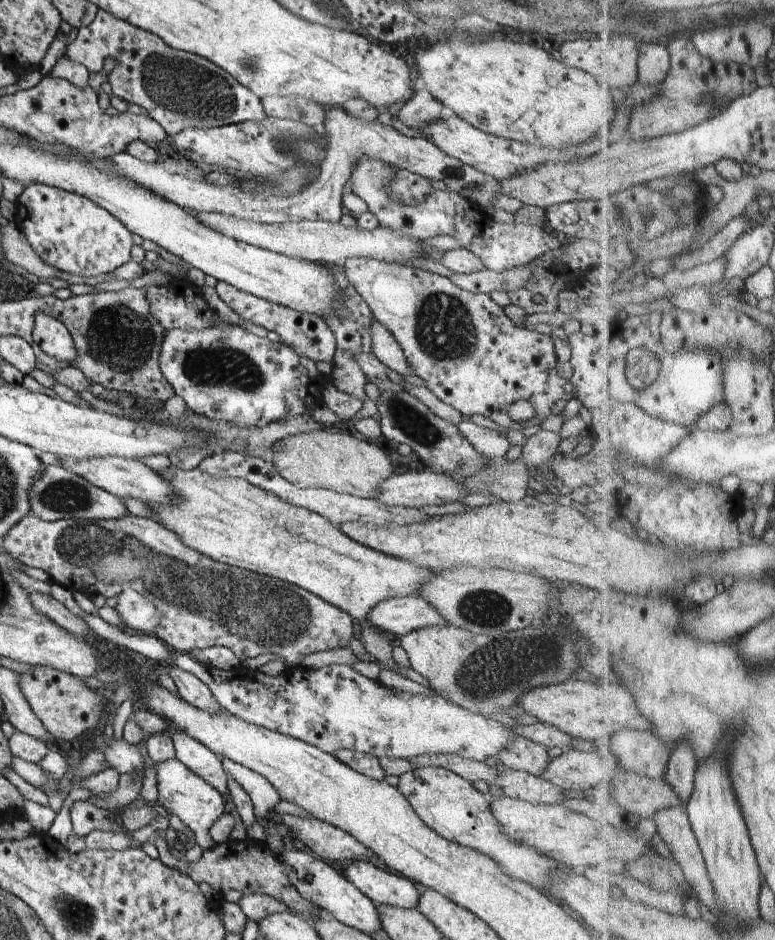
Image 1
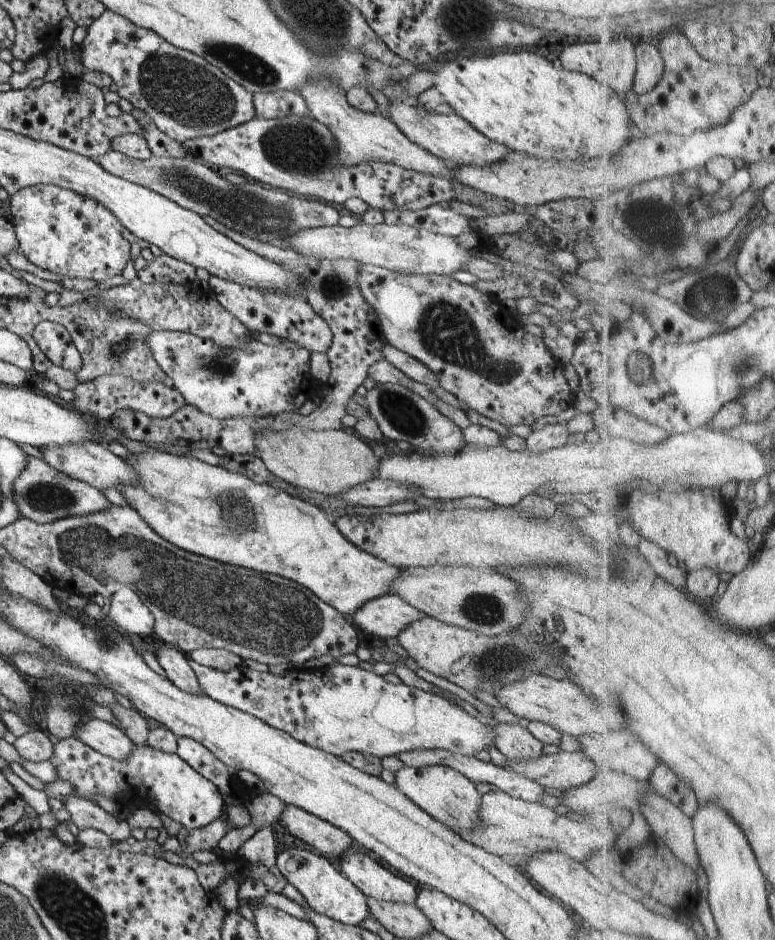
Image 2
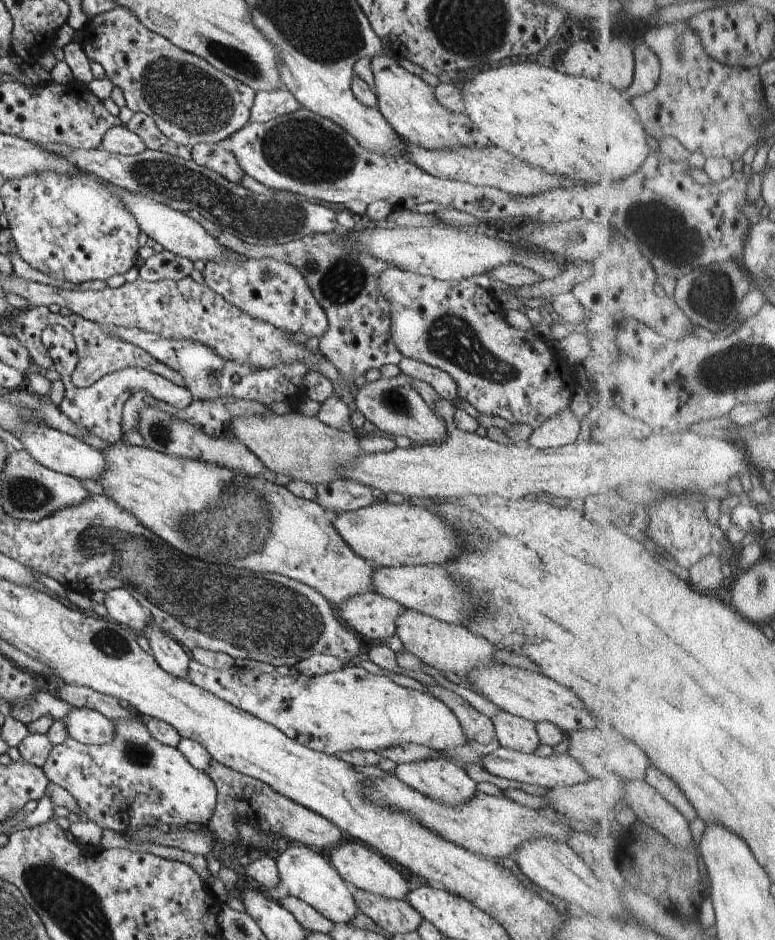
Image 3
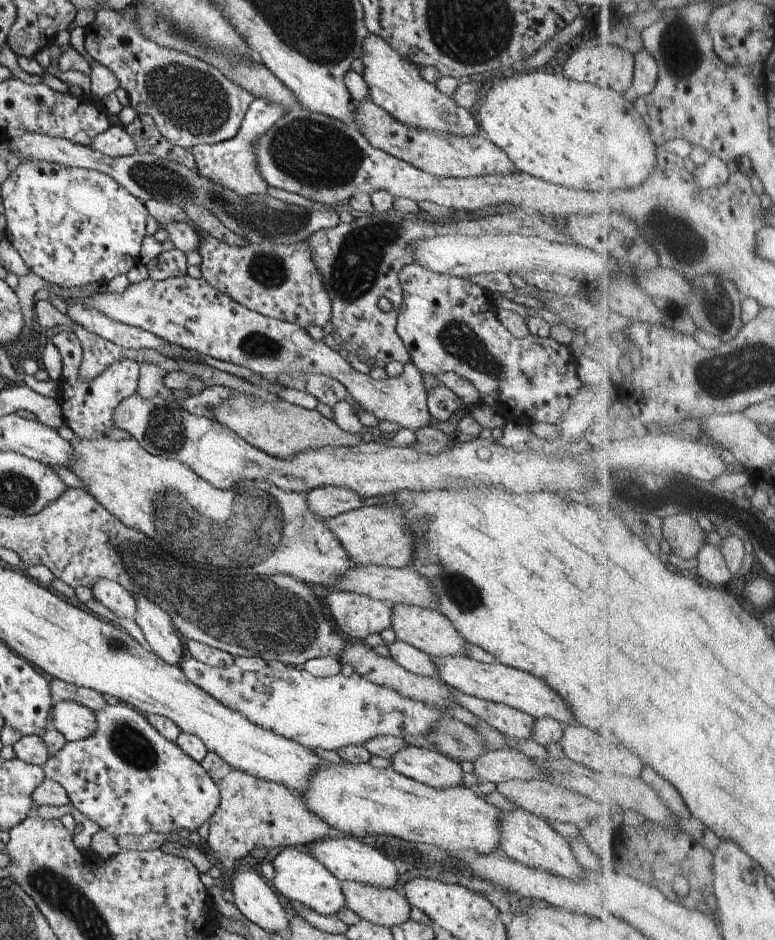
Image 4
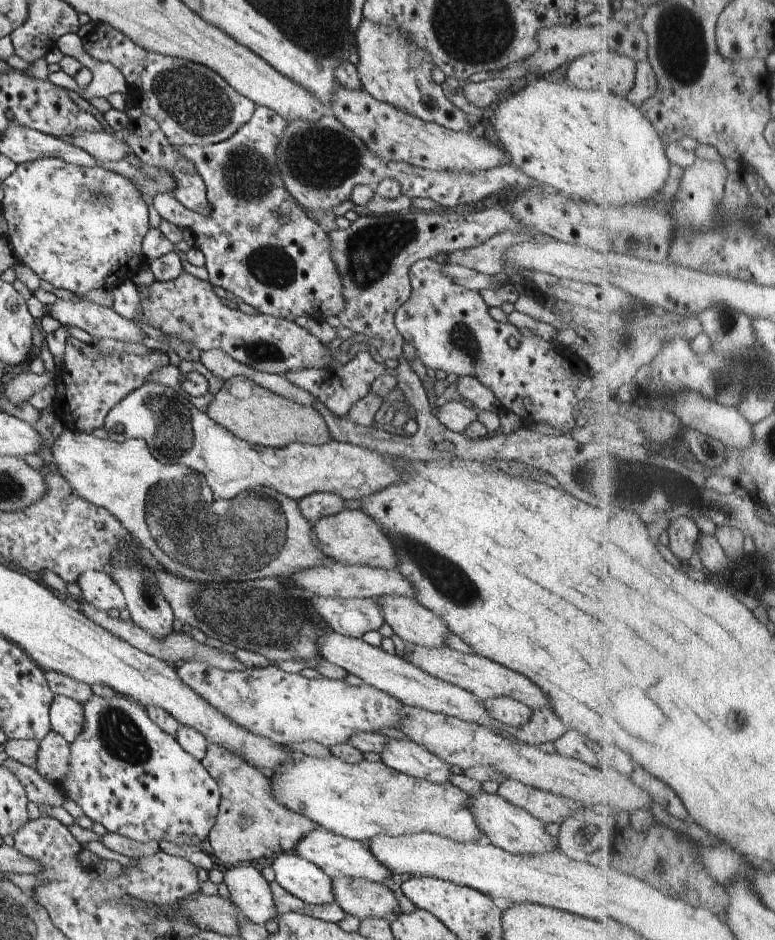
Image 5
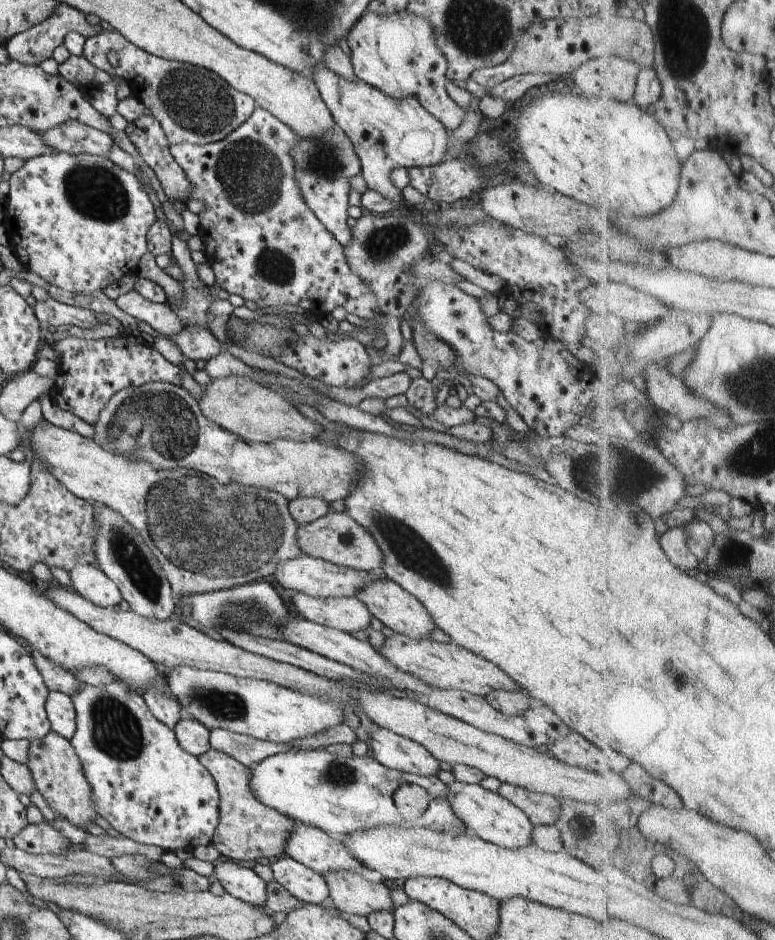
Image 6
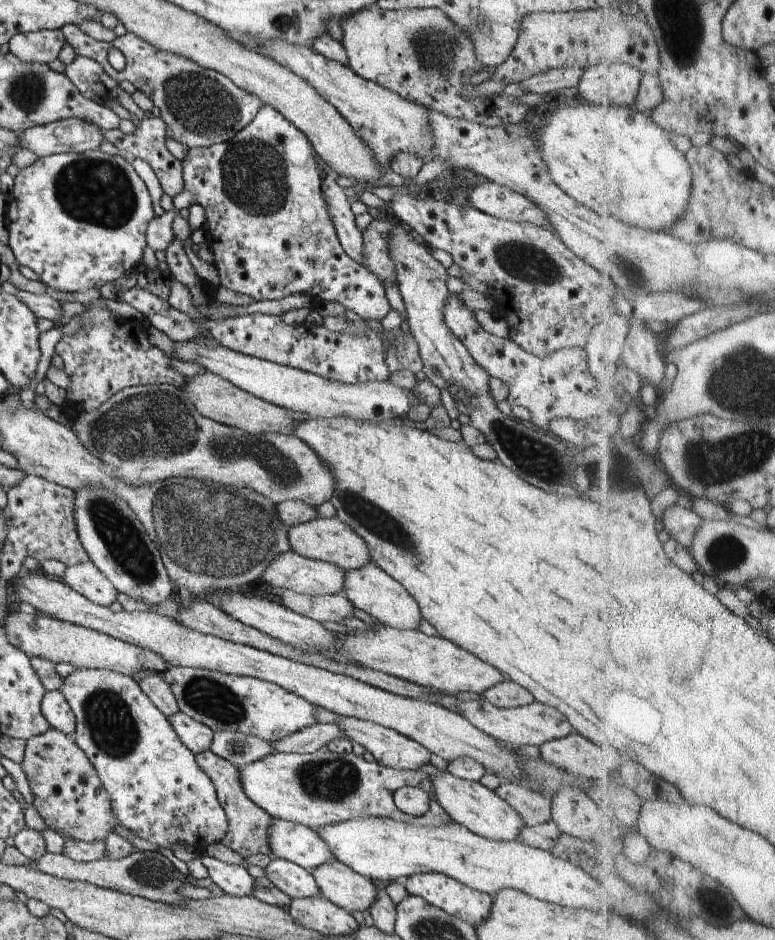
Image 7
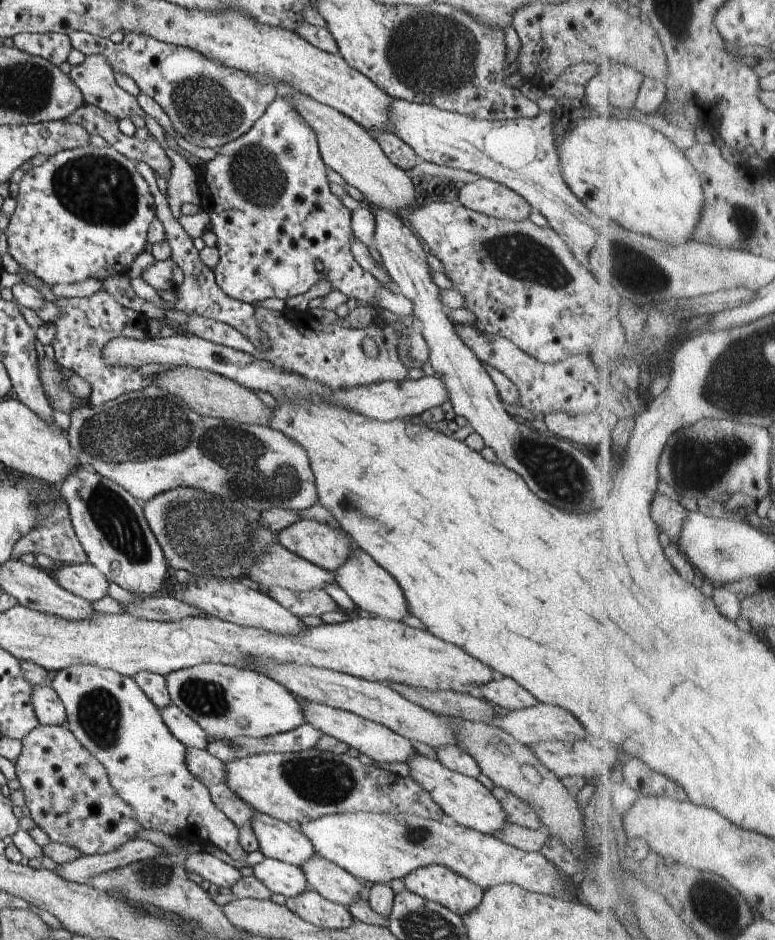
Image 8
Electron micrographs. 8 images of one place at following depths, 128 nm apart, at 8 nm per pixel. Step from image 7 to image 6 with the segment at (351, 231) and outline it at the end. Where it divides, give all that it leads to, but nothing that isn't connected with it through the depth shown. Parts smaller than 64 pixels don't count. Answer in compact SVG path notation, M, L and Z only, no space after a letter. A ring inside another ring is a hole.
M336 125L335 130L326 132L322 138L300 138L290 150L296 168L296 180L308 208L320 219L343 247L352 240L348 221L348 180L361 174L361 162L348 135Z

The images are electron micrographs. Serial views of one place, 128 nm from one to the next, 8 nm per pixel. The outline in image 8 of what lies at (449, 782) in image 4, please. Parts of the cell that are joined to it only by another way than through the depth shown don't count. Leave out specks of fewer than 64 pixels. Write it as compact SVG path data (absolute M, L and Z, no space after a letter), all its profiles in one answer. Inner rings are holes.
M305 700L305 702L308 705L300 705L300 708L304 712L304 722L306 724L318 728L322 734L341 740L349 747L356 748L360 753L370 756L375 762L380 762L380 764L400 762L402 764L402 762L408 762L410 758L414 758L417 754L410 740L392 732L387 726L358 716L354 712L328 706L328 704L312 702L312 700Z

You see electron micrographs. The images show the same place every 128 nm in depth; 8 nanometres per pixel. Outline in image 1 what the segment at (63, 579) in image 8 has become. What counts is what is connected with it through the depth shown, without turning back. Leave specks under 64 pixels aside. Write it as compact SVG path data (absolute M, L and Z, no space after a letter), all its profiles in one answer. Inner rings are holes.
M124 588L116 599L114 610L118 612L122 624L125 624L125 630L137 633L140 628L140 632L153 635L162 616L152 602L132 588Z

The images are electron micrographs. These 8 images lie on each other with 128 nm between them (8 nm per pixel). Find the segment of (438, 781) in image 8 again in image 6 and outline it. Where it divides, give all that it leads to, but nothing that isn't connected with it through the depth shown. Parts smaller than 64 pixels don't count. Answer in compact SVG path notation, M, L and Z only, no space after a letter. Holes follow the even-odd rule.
M455 780L448 784L448 802L466 830L486 842L508 849L524 848L532 843L534 825L526 813L496 792L490 792L478 784L466 784Z

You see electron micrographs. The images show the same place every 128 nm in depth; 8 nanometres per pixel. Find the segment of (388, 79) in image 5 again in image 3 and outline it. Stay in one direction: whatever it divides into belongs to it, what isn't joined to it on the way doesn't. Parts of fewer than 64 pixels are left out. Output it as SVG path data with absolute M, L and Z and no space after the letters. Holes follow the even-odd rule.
M386 51L371 57L370 61L376 87L377 108L384 120L404 140L426 150L488 146L489 140L486 136L480 135L479 128L470 120L470 116L466 112L454 112L442 106L434 96L435 88L424 78L404 70Z

